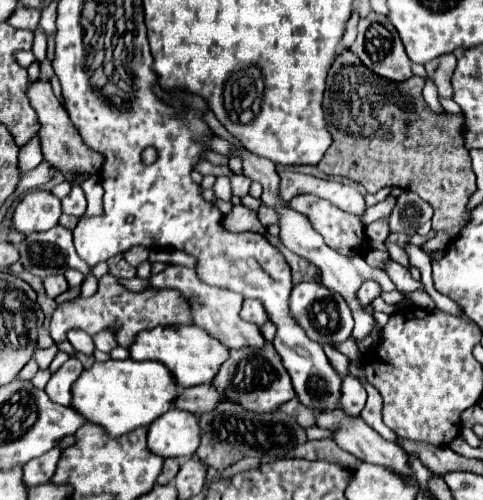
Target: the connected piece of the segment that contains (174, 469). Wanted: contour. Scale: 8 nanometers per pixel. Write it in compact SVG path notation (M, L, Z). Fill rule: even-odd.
M167 458L165 460L165 464L163 464L163 472L159 474L159 478L157 478L157 484L169 484L169 482L173 482L173 478L177 476L177 472L179 472L179 460L177 458Z

